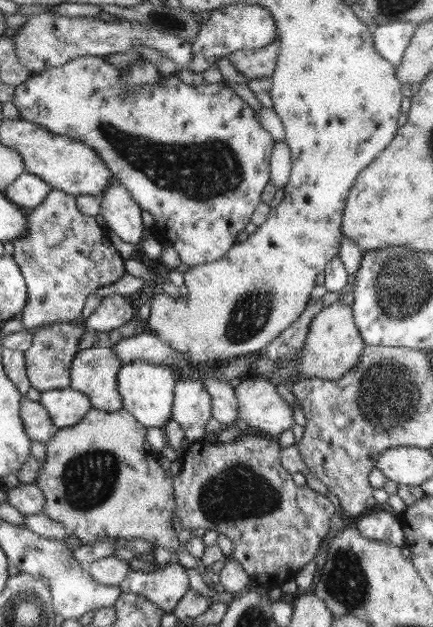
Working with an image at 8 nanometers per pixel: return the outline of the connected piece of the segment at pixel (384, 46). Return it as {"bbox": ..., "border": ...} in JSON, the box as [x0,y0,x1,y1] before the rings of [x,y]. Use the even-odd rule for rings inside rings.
{"bbox":[373,21,416,68],"border":[[[399,21],[377,26],[373,36],[376,52],[395,68],[399,67],[416,28],[416,23]]]}

